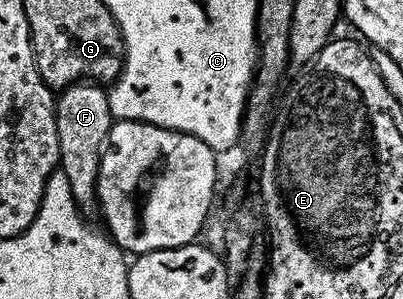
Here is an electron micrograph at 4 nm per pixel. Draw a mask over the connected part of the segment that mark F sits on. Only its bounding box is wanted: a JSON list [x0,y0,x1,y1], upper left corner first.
[54,80,115,215]

